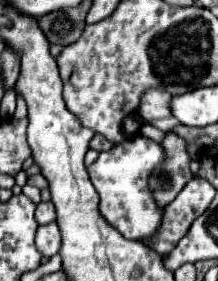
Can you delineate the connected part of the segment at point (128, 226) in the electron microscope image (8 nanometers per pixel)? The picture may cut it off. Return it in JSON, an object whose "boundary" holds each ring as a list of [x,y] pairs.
{"boundary":[[[134,135],[134,139],[128,139],[122,145],[114,145],[110,151],[102,151],[98,159],[88,167],[90,181],[100,195],[100,213],[126,239],[146,241],[160,233],[164,207],[154,201],[148,179],[164,161],[166,151],[162,145],[144,135]]]}

